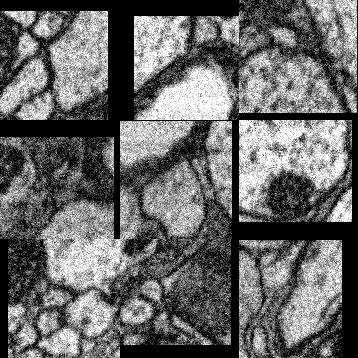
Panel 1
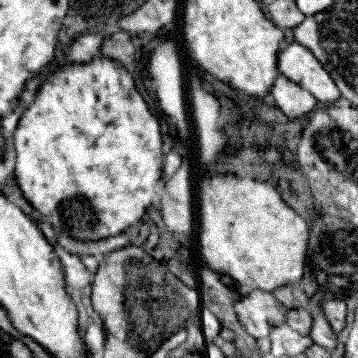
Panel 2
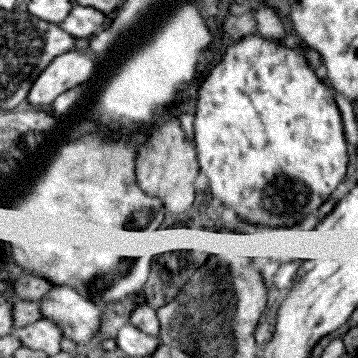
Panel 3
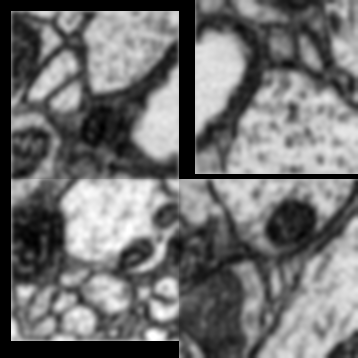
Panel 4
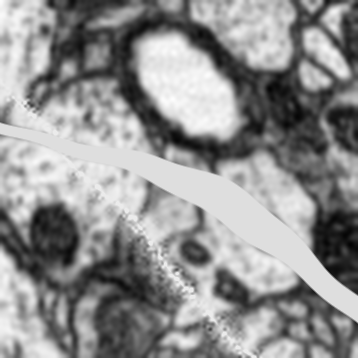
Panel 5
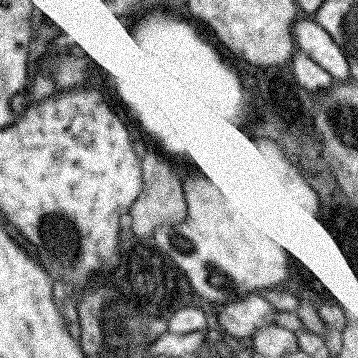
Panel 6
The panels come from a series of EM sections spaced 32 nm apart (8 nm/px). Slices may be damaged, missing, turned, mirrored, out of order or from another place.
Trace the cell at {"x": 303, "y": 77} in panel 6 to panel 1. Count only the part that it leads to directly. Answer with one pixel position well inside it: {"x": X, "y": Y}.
{"x": 36, "y": 113}

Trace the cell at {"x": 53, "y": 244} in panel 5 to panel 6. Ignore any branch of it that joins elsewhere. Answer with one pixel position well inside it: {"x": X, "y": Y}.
{"x": 61, "y": 179}

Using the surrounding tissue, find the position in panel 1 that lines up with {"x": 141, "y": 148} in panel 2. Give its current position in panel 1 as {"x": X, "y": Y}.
{"x": 223, "y": 148}

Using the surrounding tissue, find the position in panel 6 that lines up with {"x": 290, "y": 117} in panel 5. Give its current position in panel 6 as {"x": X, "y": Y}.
{"x": 292, "y": 112}

